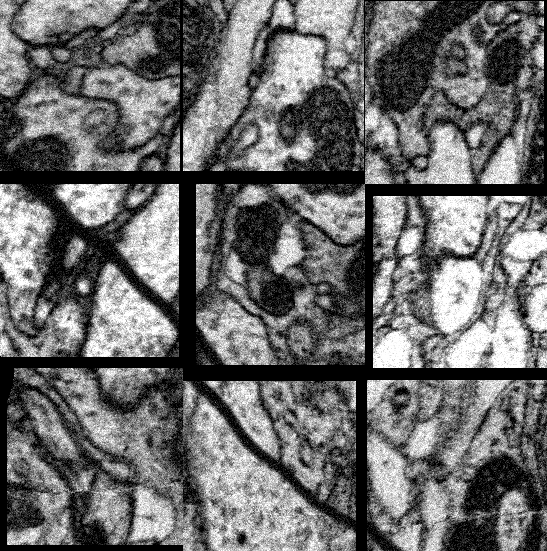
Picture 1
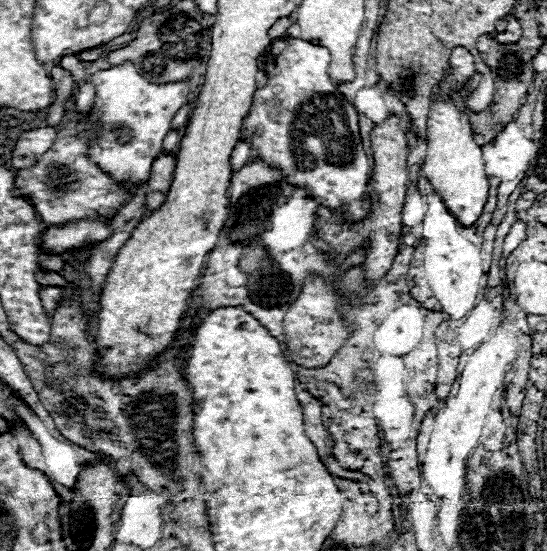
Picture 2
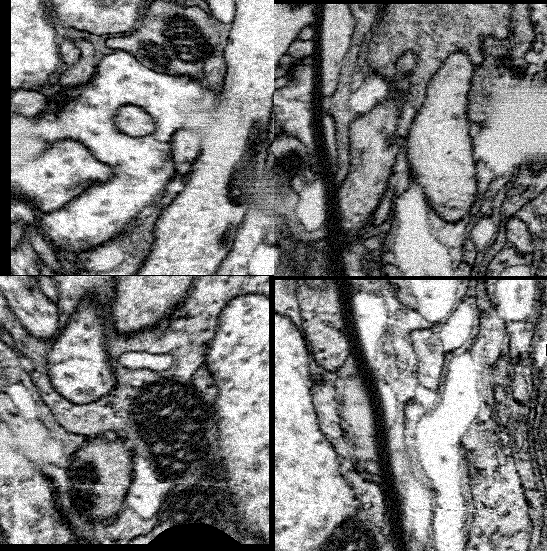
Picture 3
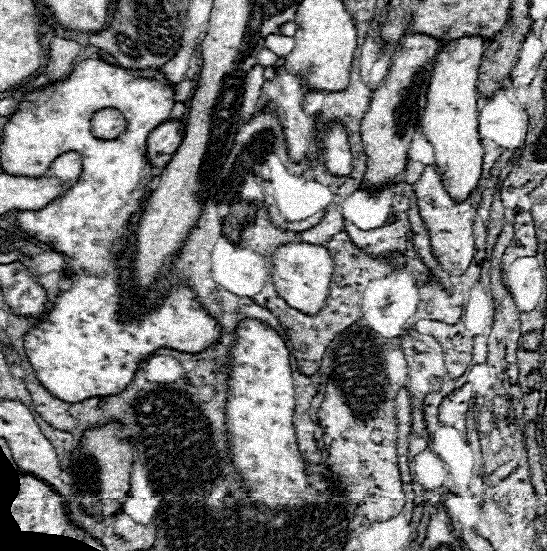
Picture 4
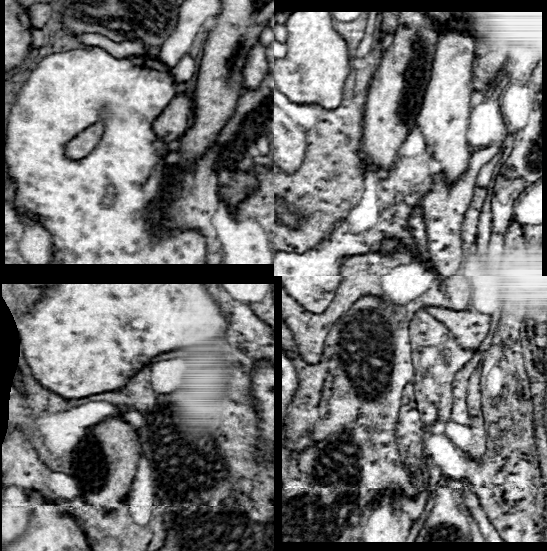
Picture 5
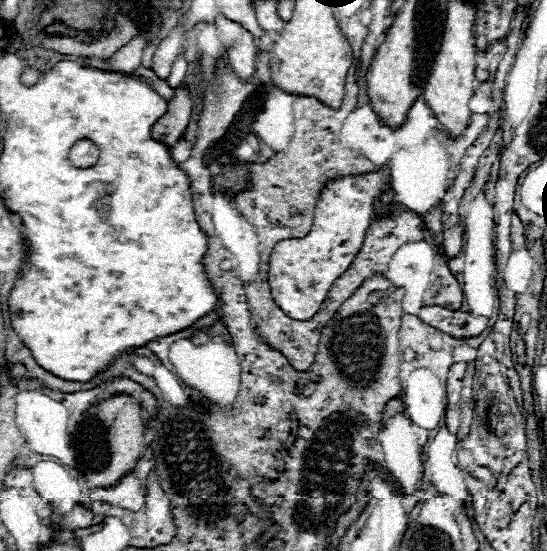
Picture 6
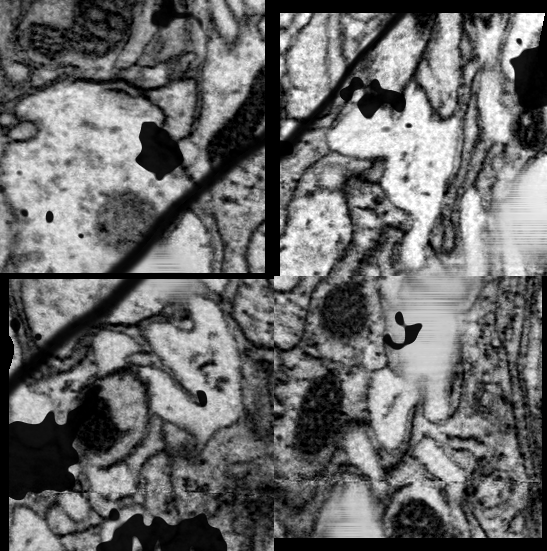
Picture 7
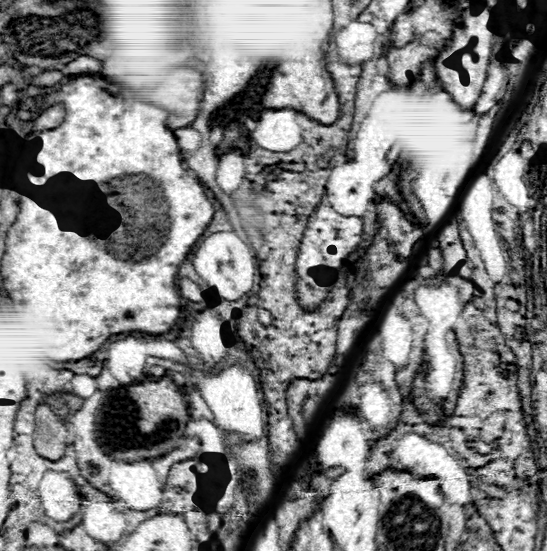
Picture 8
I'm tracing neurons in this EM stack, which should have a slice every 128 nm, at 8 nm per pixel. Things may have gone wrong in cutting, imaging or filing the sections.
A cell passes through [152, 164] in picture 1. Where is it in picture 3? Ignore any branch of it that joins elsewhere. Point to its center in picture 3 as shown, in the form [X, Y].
[186, 146]

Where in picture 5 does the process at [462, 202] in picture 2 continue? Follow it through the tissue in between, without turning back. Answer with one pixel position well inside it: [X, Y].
[444, 117]

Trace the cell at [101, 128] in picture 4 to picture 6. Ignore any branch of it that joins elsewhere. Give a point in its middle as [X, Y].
[85, 153]

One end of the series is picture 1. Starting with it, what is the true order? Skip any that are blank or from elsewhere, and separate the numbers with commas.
1, 2, 3, 4, 5, 6, 7, 8

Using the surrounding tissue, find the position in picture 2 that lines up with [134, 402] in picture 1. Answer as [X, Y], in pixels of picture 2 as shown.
[116, 417]

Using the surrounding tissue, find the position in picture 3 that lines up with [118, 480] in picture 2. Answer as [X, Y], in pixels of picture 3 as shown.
[118, 468]

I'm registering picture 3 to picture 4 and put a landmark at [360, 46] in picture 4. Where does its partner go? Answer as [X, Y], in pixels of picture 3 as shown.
[350, 53]

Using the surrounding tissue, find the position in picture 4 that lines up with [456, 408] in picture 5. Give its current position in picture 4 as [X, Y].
[448, 418]

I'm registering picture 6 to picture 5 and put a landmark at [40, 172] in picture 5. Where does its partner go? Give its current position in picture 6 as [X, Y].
[36, 184]

